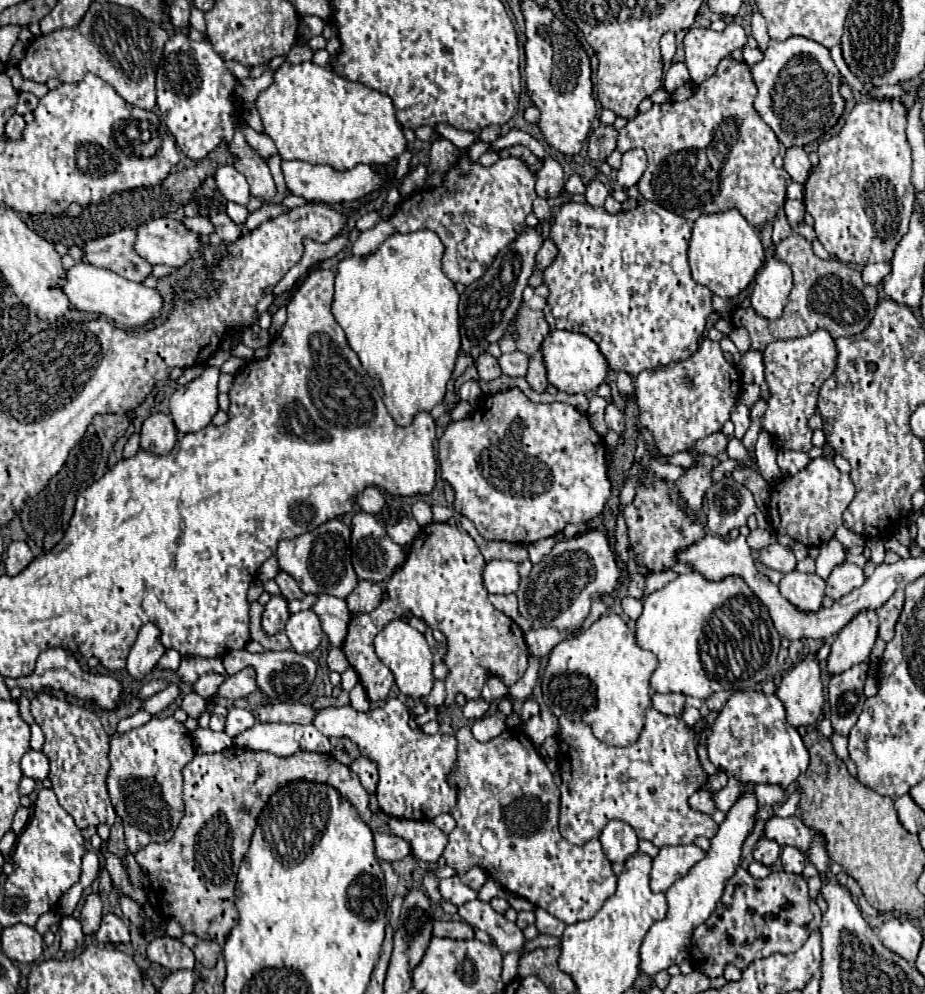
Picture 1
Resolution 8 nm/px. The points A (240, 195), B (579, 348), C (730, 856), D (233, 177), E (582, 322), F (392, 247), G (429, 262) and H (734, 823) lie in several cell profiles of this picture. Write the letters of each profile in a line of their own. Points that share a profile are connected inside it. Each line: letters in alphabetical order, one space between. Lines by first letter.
A D
B
C H
E
F G

